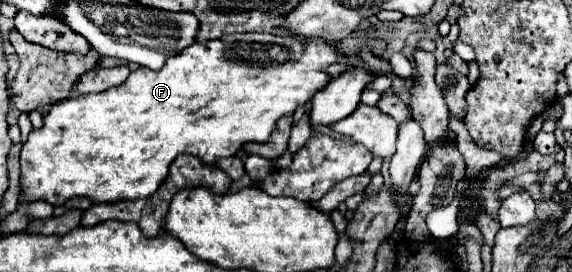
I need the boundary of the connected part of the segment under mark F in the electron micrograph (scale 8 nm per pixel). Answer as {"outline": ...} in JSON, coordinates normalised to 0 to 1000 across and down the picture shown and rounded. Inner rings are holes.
{"outline":[[[432,118],[432,125],[400,125],[379,147],[365,147],[365,154],[348,154],[348,162],[334,162],[330,176],[323,176],[323,191],[313,191],[309,206],[299,206],[295,221],[288,221],[281,257],[264,257],[264,250],[243,250],[236,265],[229,265],[229,279],[219,294],[219,309],[205,316],[205,324],[191,324],[184,338],[173,346],[149,346],[149,353],[128,353],[121,368],[107,368],[103,382],[93,382],[86,419],[79,426],[79,456],[68,478],[58,478],[47,507],[47,522],[40,529],[37,551],[37,735],[79,735],[93,757],[110,757],[117,735],[124,728],[156,728],[163,750],[180,750],[180,743],[205,743],[205,735],[240,735],[240,728],[260,728],[278,676],[288,662],[292,632],[295,632],[295,603],[313,574],[313,566],[334,566],[334,574],[348,574],[355,596],[379,596],[383,581],[397,581],[407,574],[428,522],[463,522],[470,515],[481,449],[491,426],[509,426],[516,412],[519,390],[530,390],[537,368],[544,368],[544,353],[568,324],[572,301],[579,294],[568,272],[568,250],[589,221],[596,221],[600,206],[593,191],[586,191],[586,176],[579,162],[572,162],[568,147],[551,147],[540,140],[540,154],[526,162],[523,147],[512,140],[491,140],[491,132],[477,132],[477,125],[453,125],[453,118]]]}

